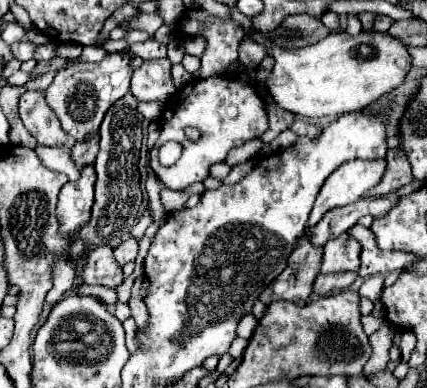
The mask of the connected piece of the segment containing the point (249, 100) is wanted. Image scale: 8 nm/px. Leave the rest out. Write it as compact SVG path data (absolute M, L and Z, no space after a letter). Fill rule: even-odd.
M222 74L204 80L194 80L182 86L166 102L162 132L154 148L150 150L150 162L162 186L172 190L184 190L192 182L202 182L208 176L208 168L216 162L222 162L230 148L242 146L244 142L262 136L266 130L268 130L268 116L264 110L264 102L258 96L258 90L252 82L246 82L236 74ZM186 126L196 126L202 132L198 142L190 142L184 136ZM168 140L176 140L184 144L184 152L174 166L166 168L160 166L158 162L158 148Z

